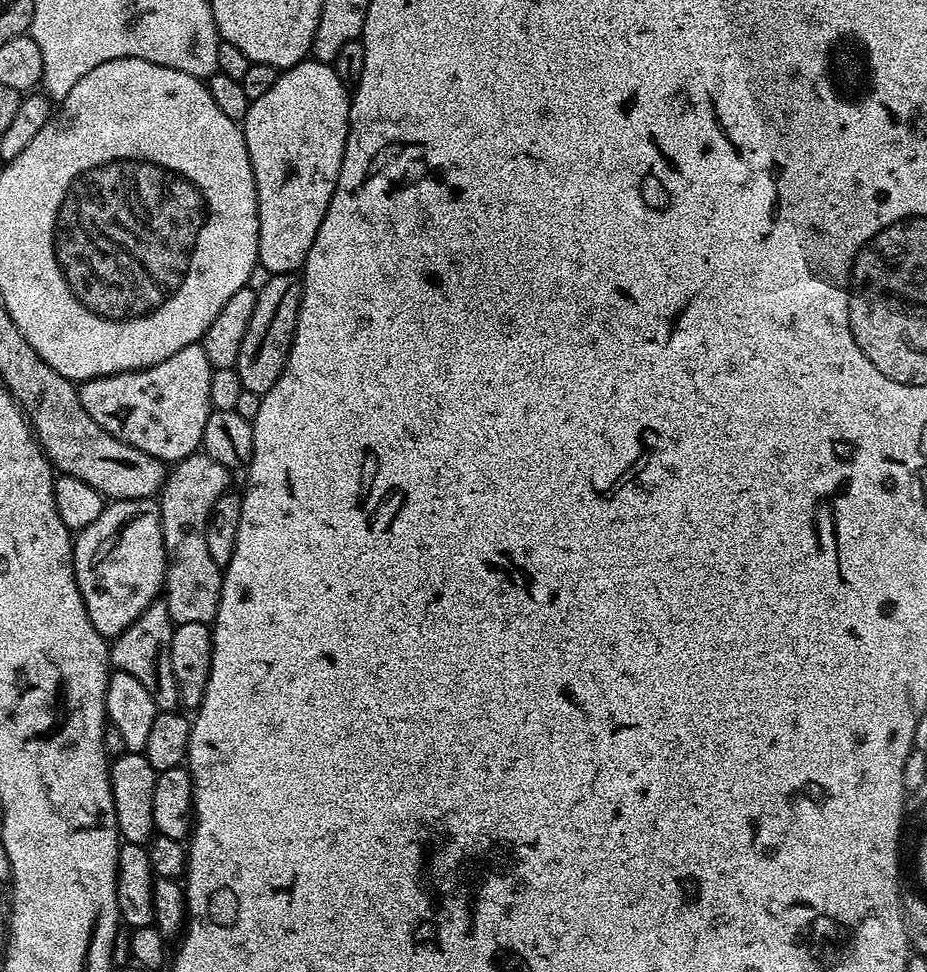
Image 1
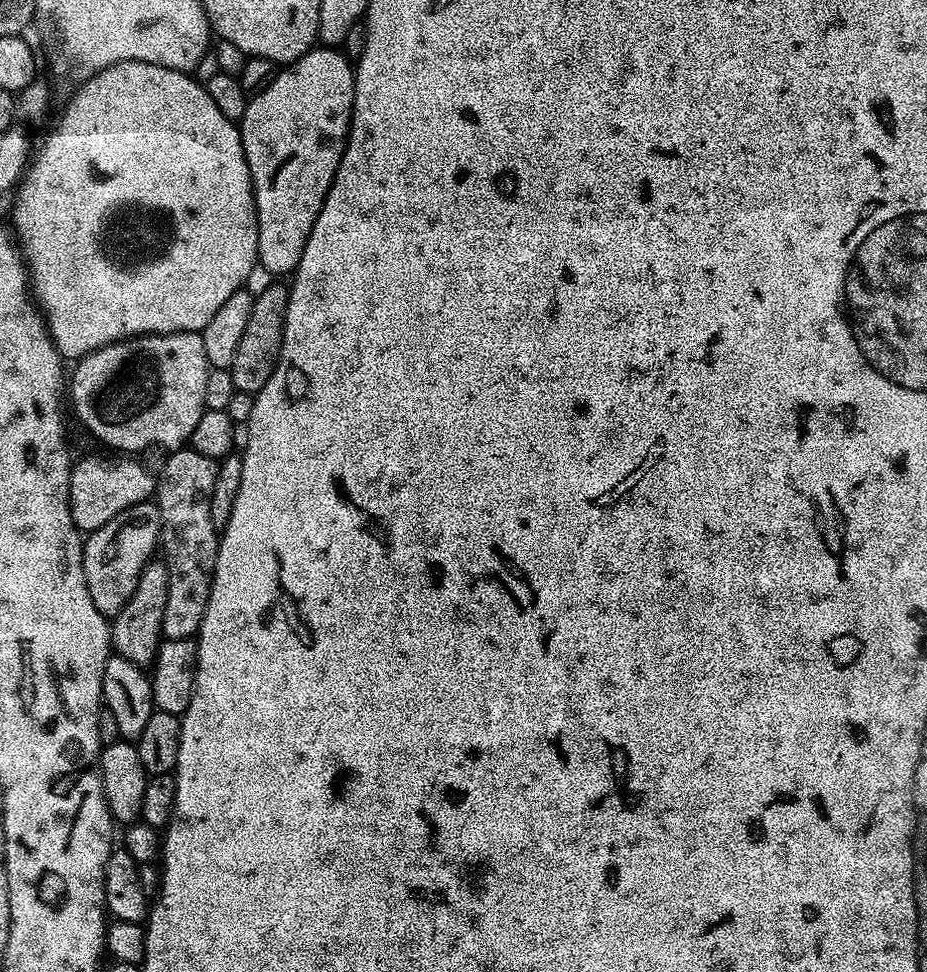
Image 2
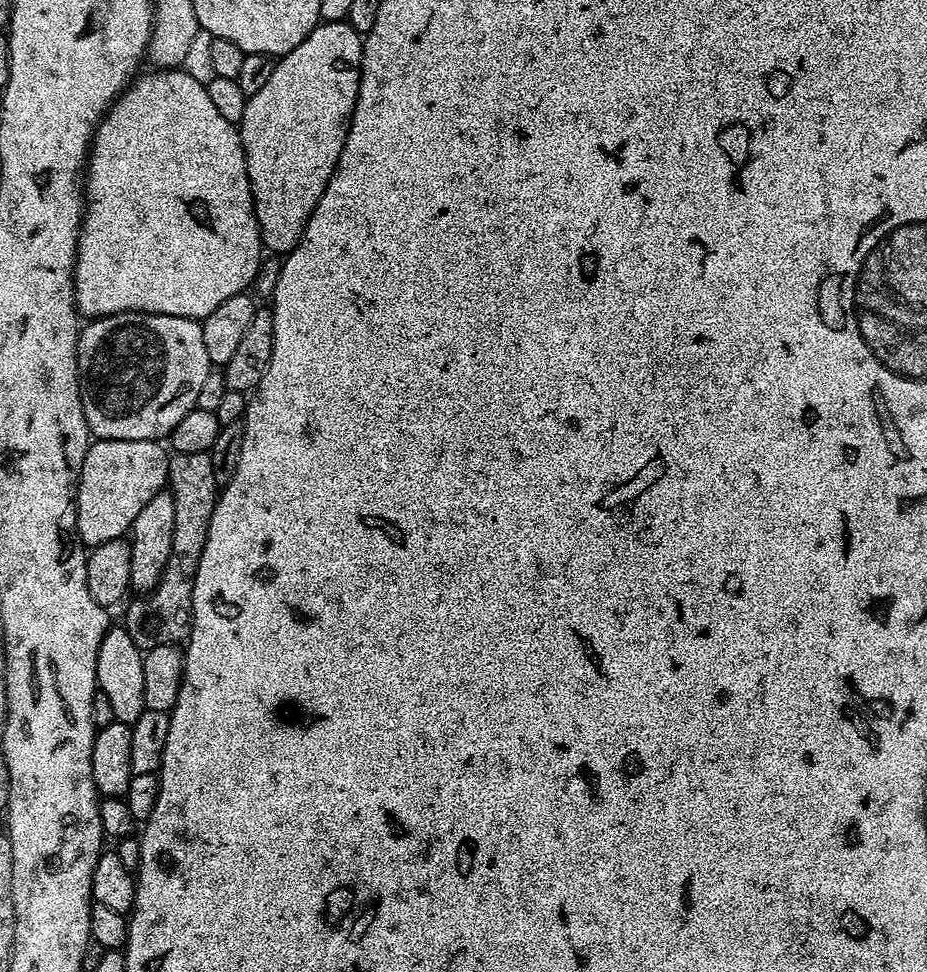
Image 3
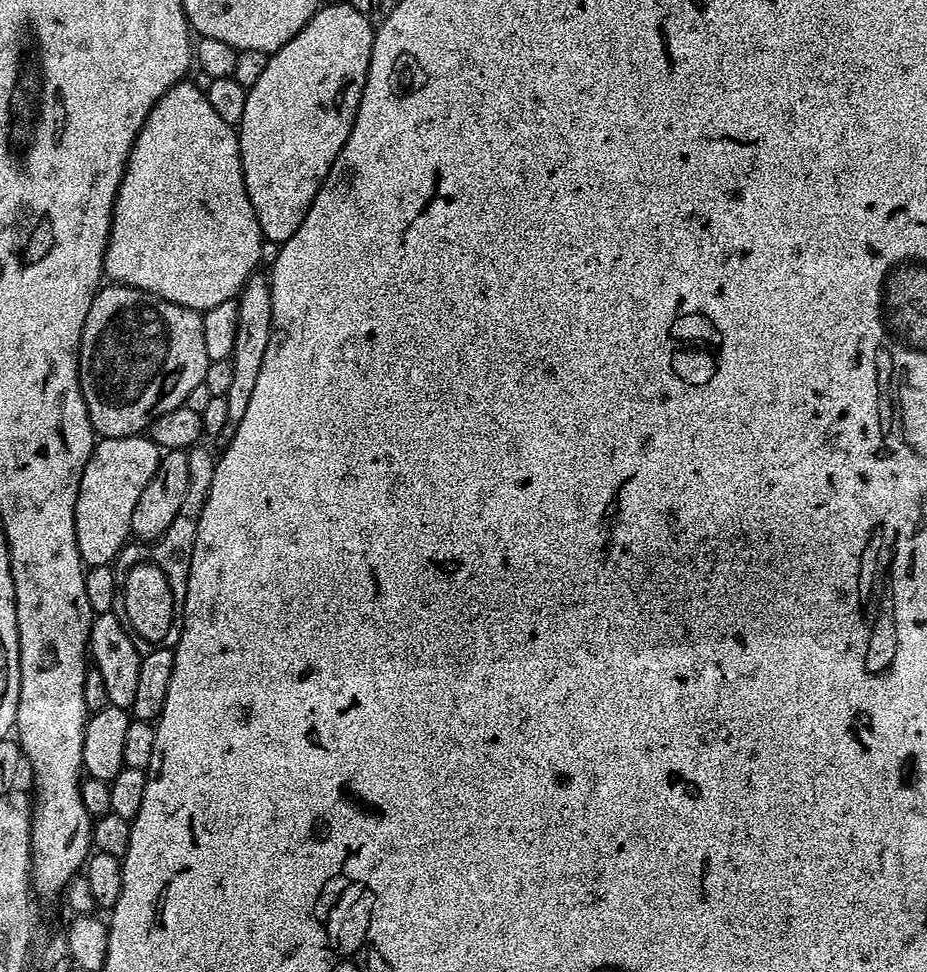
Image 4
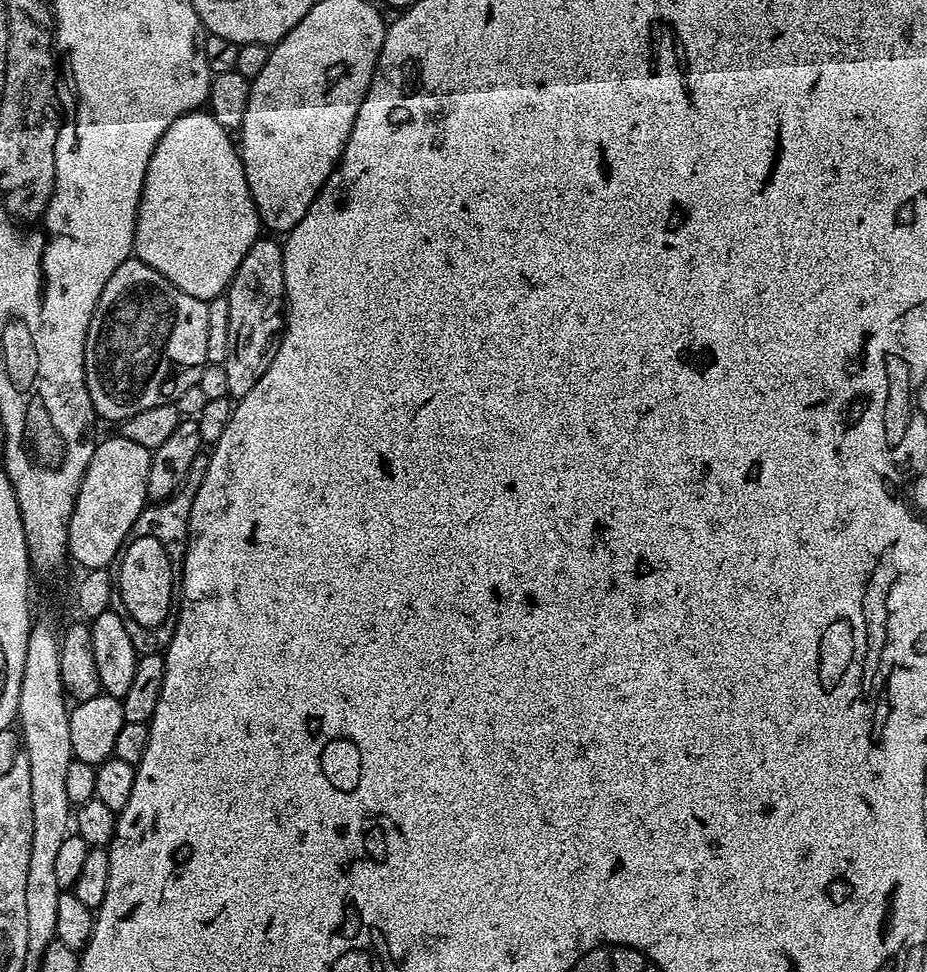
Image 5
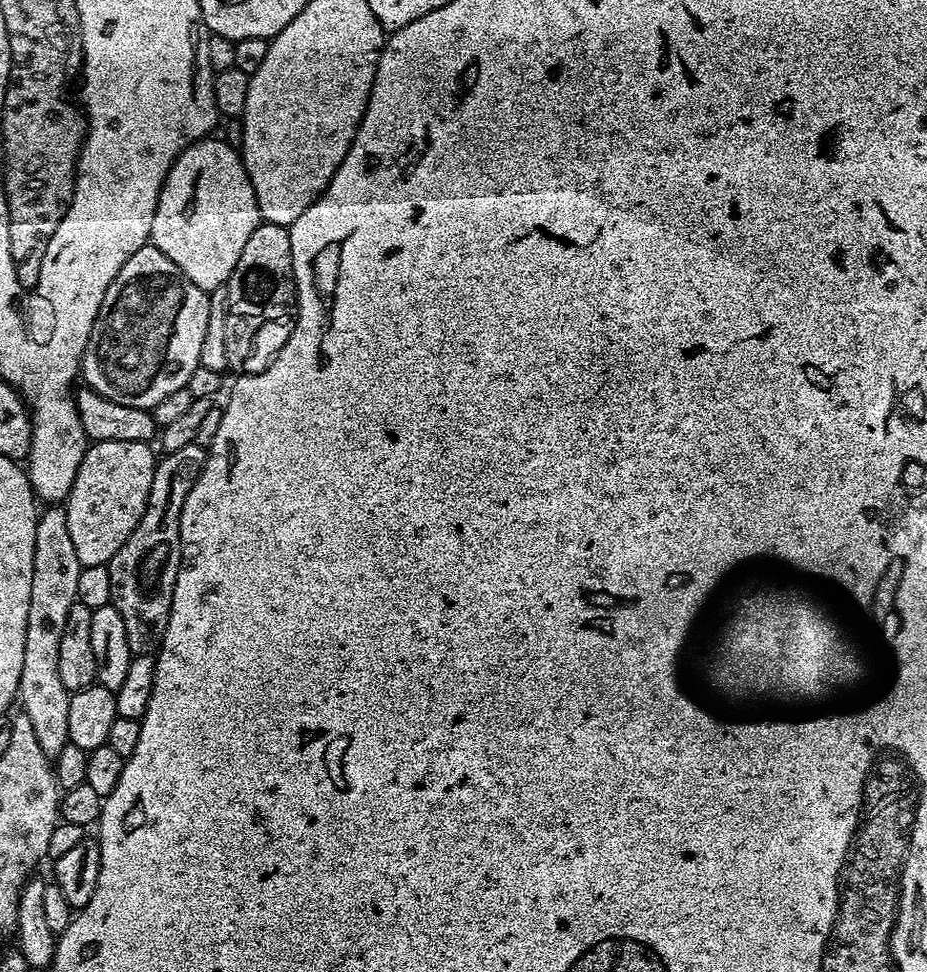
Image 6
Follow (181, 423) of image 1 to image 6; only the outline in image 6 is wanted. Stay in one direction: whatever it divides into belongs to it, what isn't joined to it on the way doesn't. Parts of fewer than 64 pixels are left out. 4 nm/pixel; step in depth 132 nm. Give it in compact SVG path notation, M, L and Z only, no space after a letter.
M150 242L144 244L129 258L126 266L118 270L114 282L110 282L106 290L106 298L102 298L98 318L84 351L83 383L102 394L102 398L110 398L110 402L131 408L154 409L162 398L174 394L174 390L187 388L190 374L200 367L206 326L210 326L209 293L194 286L194 282L190 282L190 278L162 254L162 250Z

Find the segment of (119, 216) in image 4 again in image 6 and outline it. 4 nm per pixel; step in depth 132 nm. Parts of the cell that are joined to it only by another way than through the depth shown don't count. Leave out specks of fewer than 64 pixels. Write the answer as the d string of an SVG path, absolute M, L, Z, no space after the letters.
M205 138L188 145L174 166L170 166L158 194L150 237L150 243L162 250L162 254L166 254L166 258L170 258L170 262L174 262L174 266L178 266L182 274L194 282L194 286L209 294L227 285L230 274L234 274L238 266L238 257L242 255L246 241L262 222L258 202L254 198L254 186L246 174L243 155L237 149L235 152L226 141L212 139Z

